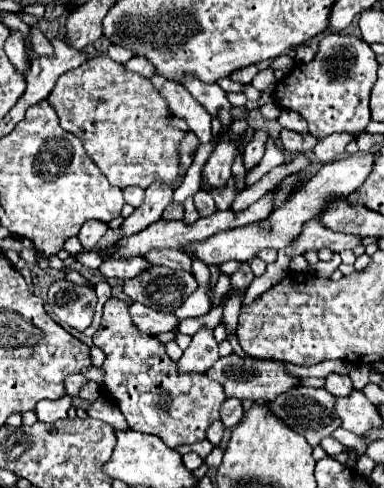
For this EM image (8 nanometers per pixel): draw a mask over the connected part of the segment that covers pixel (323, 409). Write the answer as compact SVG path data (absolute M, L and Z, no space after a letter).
M293 387L287 393L281 393L275 399L267 401L265 405L289 429L295 429L295 433L303 435L311 447L317 447L323 437L331 435L341 425L339 415L333 409L333 397L323 387L319 387L319 389L315 389L315 387Z

